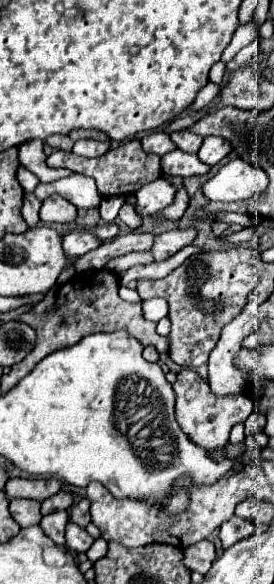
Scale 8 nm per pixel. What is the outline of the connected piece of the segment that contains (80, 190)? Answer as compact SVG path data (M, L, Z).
M68 175L64 179L58 179L54 183L46 183L46 185L38 185L34 189L34 195L44 201L44 199L60 193L66 201L70 201L72 205L76 205L78 209L94 209L100 205L100 195L96 191L96 183L94 179L88 179L84 175Z

